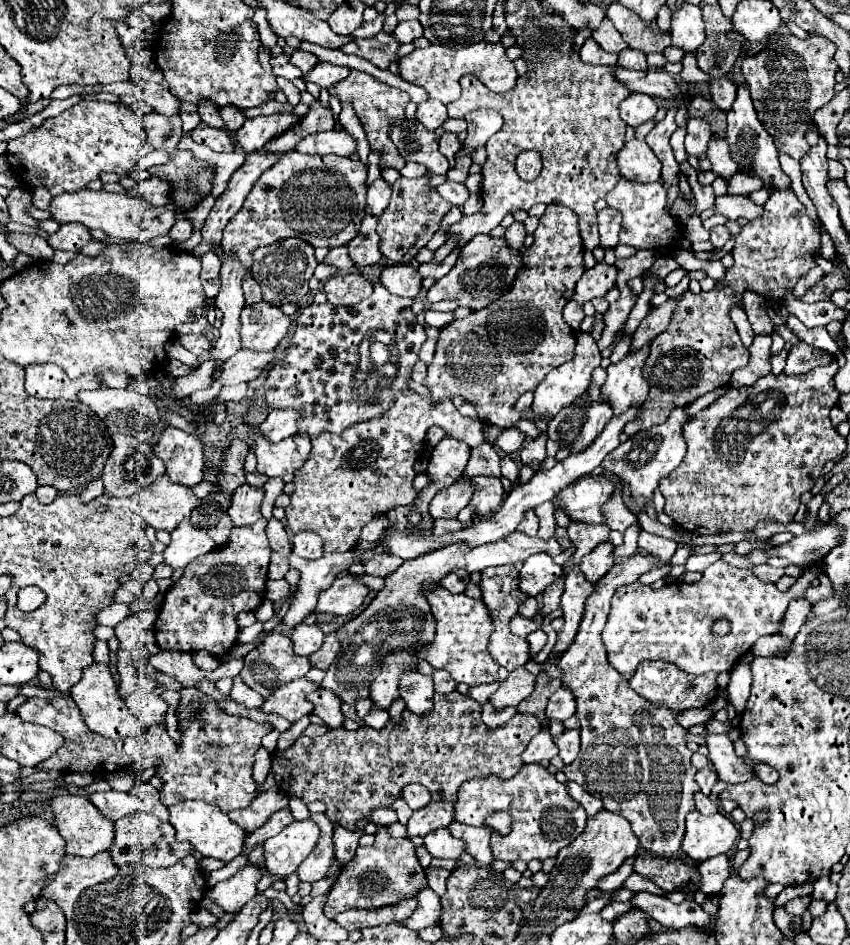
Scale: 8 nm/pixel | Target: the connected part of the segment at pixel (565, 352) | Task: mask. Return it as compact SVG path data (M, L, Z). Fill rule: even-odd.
M551 203L547 205L541 223L537 231L533 233L535 243L533 247L525 249L525 271L519 275L519 283L491 303L491 307L485 307L483 311L473 311L465 319L453 319L445 327L441 327L439 339L437 339L437 351L435 359L427 367L427 379L425 385L431 389L433 403L441 403L445 399L463 397L467 399L479 413L479 419L487 425L499 425L499 427L511 427L517 419L533 419L529 411L515 413L513 403L517 397L525 391L535 391L535 387L545 379L545 375L559 367L561 363L569 361L575 351L575 331L567 327L561 311L567 301L573 297L575 283L585 273L583 269L583 241L579 235L579 223L577 215L565 207L563 203Z

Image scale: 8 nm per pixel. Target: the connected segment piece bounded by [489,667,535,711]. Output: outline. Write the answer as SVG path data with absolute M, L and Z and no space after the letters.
M519 667L509 673L509 677L499 685L499 689L491 695L489 701L497 711L501 711L509 705L515 707L521 701L525 701L533 693L533 689L535 689L535 675Z

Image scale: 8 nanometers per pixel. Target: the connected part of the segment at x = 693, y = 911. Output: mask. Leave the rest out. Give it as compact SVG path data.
M635 893L631 903L645 913L649 913L655 921L659 921L665 927L707 927L709 915L695 903L685 899L683 903L675 905L665 897L653 895L653 893Z

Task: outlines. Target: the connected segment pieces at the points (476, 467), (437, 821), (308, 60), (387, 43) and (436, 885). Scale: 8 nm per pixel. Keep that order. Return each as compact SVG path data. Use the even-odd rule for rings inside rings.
M481 443L479 447L471 449L471 457L469 463L463 471L461 477L475 477L475 475L493 475L493 477L501 478L499 475L499 455L495 451L493 445L489 443Z
M431 803L423 809L413 811L407 821L407 837L425 837L435 829L447 827L453 821L453 805L451 803Z
M295 51L295 53L291 55L291 63L297 65L297 67L303 71L302 77L305 76L311 67L315 67L317 61L319 61L319 59L317 59L313 53L307 53L307 51Z
M381 31L369 39L355 39L347 43L347 47L343 47L341 51L363 57L379 69L387 69L391 61L397 61L397 55L395 55L397 49L399 49L399 43L395 41L395 37Z
M429 867L427 883L429 883L429 887L431 887L435 893L443 895L443 893L445 893L445 879L447 879L447 877L449 877L449 871L445 871L445 869L433 869L433 867Z

